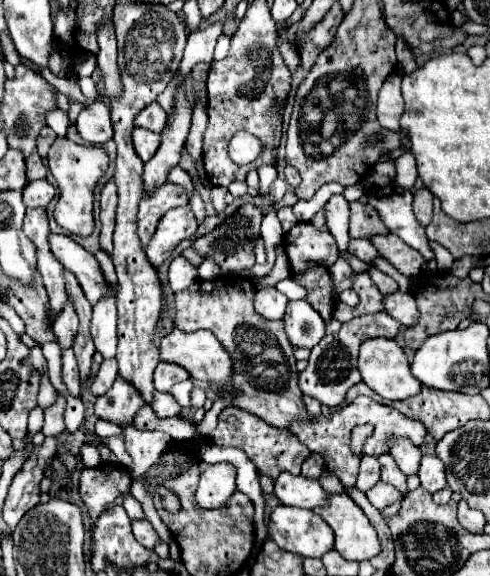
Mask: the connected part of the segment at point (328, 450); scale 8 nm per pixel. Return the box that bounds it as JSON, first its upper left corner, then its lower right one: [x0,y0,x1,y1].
[289,396,425,486]

